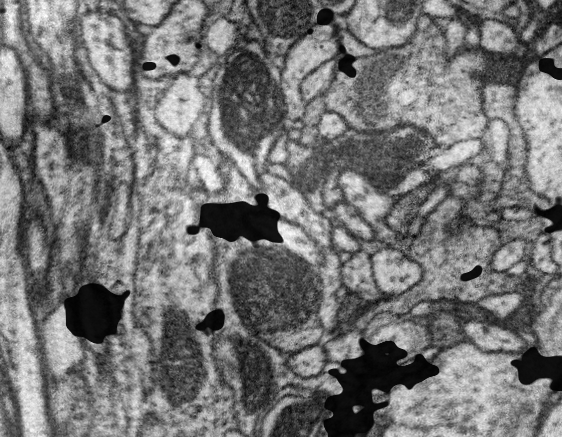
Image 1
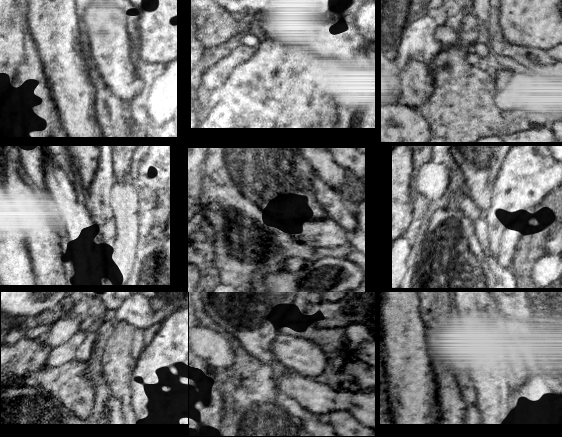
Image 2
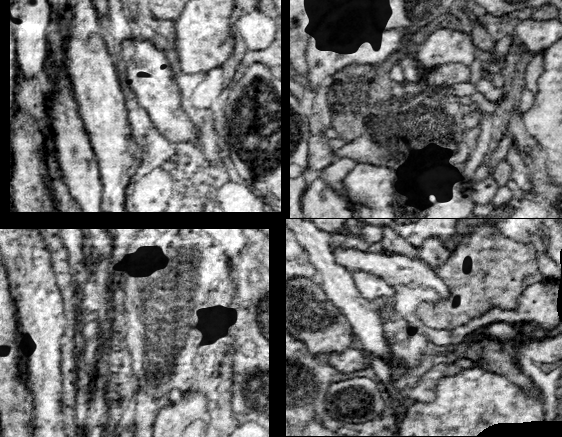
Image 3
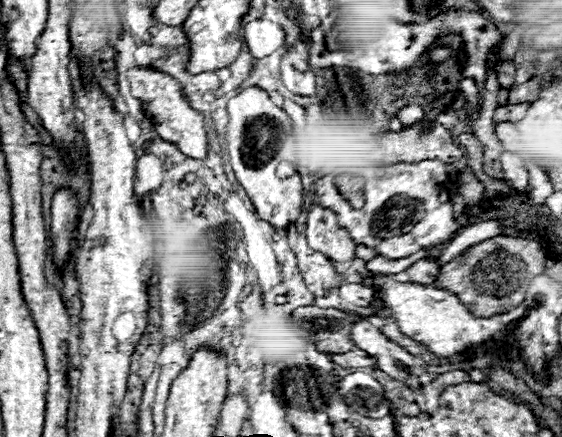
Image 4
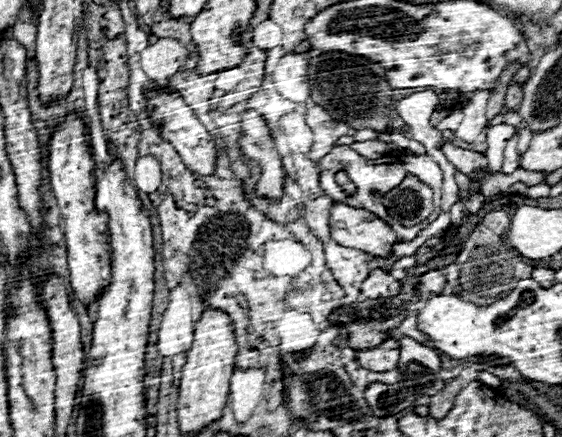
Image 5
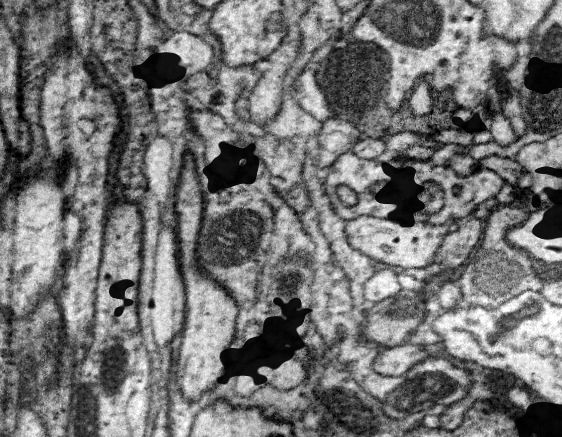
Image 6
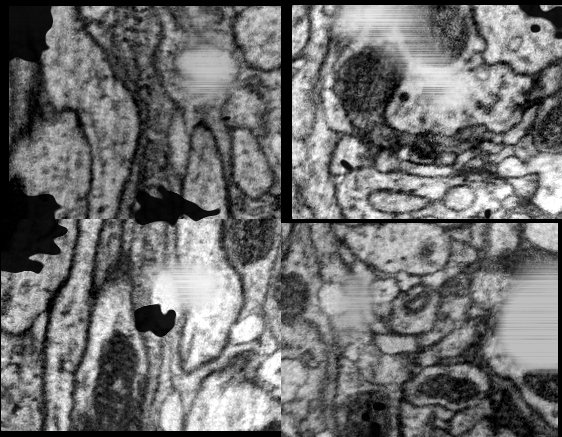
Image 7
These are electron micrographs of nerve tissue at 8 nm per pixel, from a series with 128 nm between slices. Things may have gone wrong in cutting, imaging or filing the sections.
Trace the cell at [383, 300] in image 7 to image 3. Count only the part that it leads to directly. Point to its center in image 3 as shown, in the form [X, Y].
[371, 286]

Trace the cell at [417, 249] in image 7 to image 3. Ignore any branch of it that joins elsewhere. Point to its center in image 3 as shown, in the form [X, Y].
[332, 212]

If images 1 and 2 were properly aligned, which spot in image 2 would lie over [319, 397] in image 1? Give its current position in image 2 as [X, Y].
[323, 268]

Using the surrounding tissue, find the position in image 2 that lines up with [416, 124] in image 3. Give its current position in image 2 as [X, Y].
[23, 408]

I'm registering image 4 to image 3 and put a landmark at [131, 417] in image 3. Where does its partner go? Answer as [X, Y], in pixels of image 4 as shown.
[144, 405]

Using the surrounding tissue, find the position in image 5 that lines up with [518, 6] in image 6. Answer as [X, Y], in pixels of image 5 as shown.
[541, 14]

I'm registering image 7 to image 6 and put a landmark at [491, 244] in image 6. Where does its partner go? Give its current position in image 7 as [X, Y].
[490, 243]

